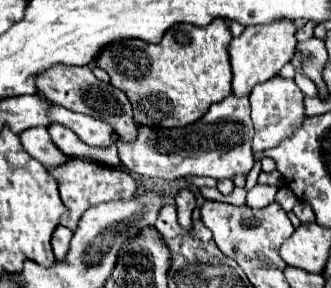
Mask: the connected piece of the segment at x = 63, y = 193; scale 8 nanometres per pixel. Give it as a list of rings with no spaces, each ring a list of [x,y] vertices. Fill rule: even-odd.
[[[68,158],[66,164],[58,164],[58,168],[46,168],[46,172],[52,172],[52,176],[58,182],[60,198],[64,206],[68,208],[66,214],[62,214],[60,224],[76,230],[80,216],[94,204],[110,202],[110,200],[132,200],[138,196],[138,184],[126,170],[116,170],[110,166],[102,166],[98,162],[86,162],[82,158]]]

